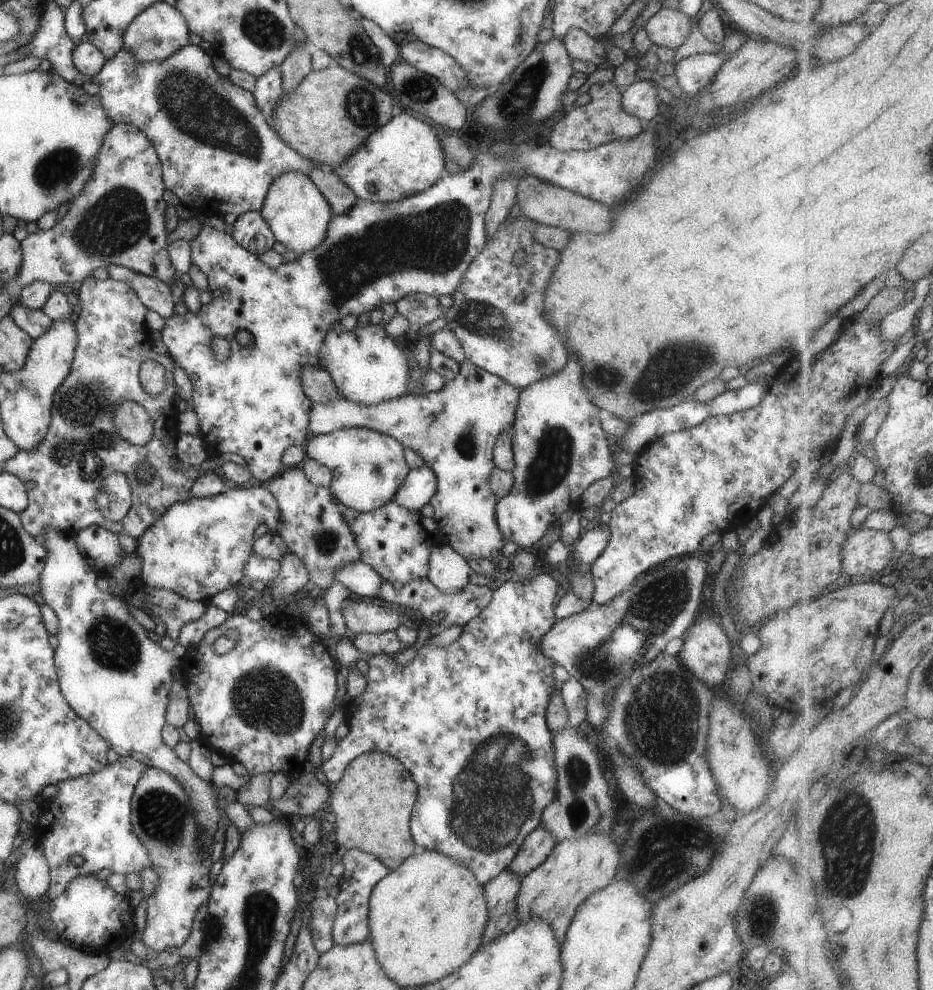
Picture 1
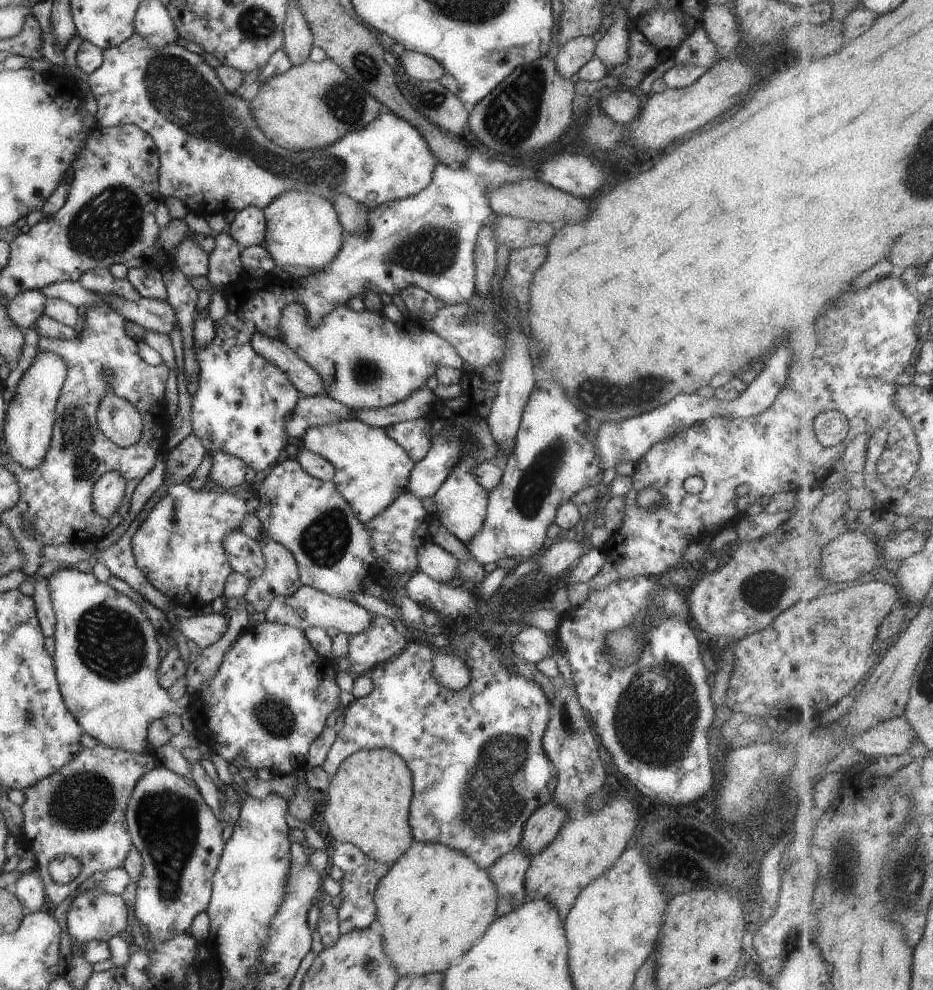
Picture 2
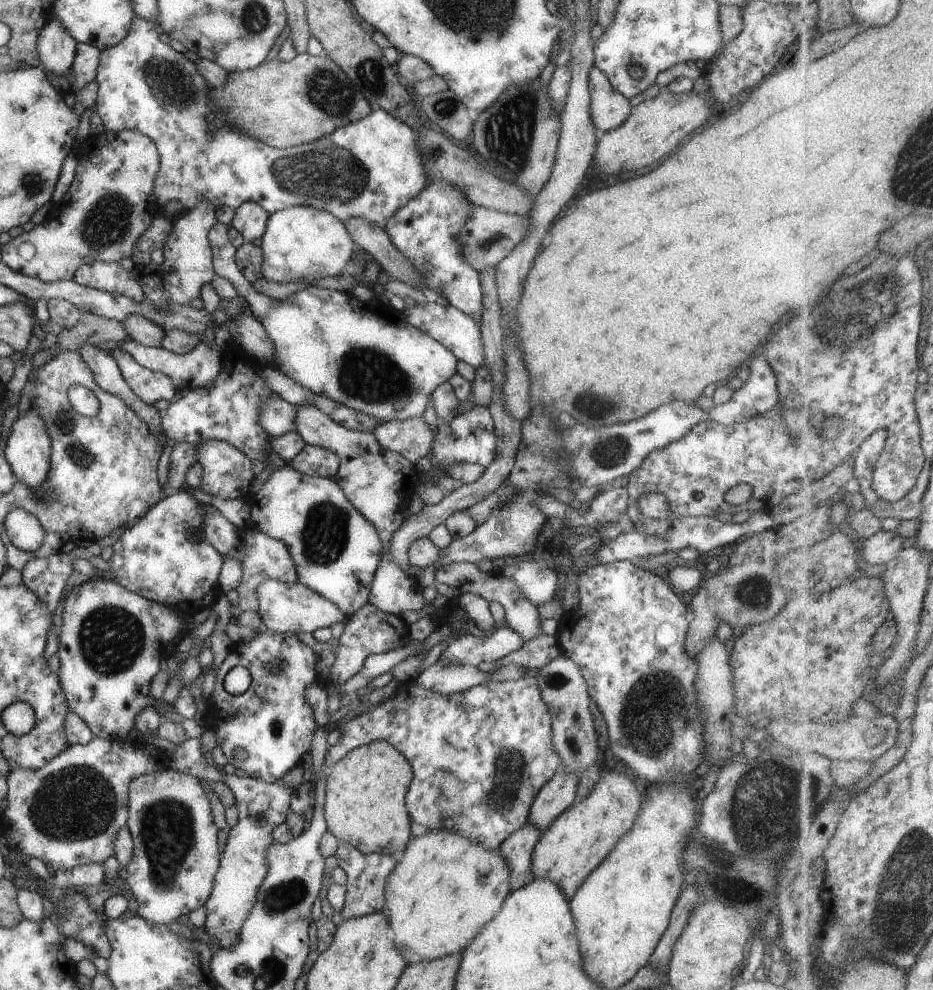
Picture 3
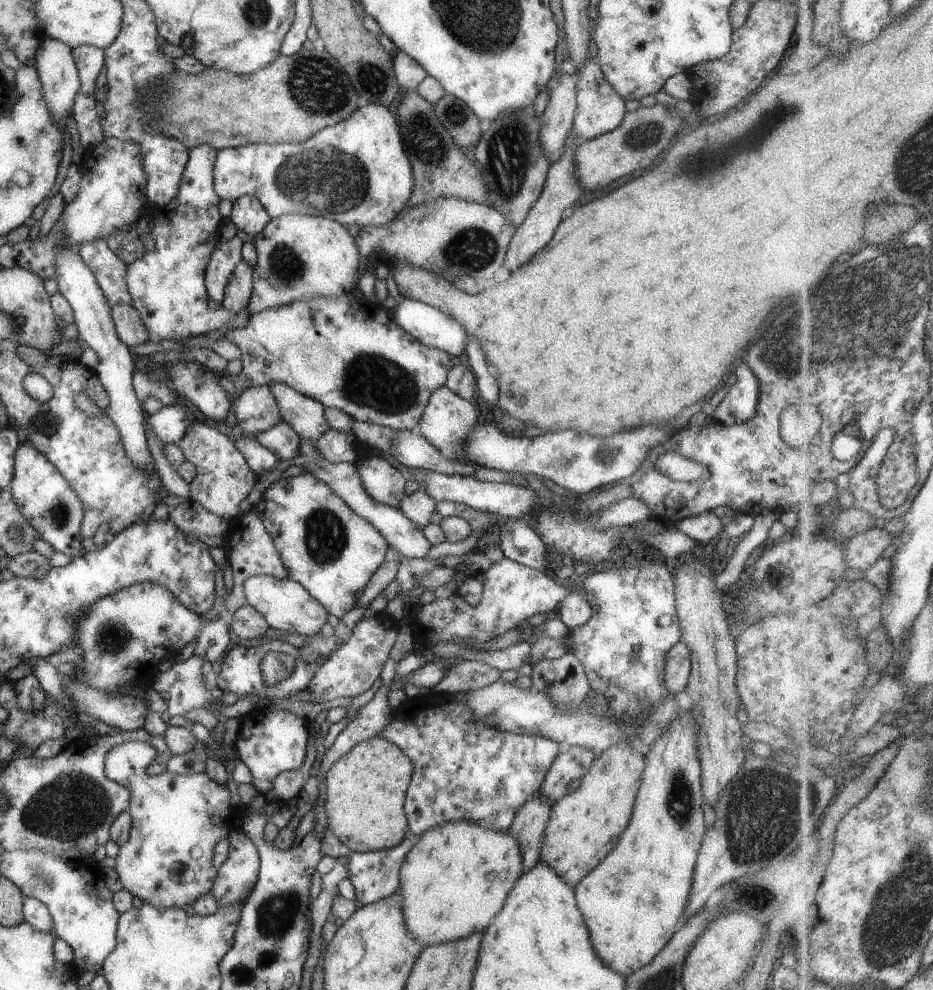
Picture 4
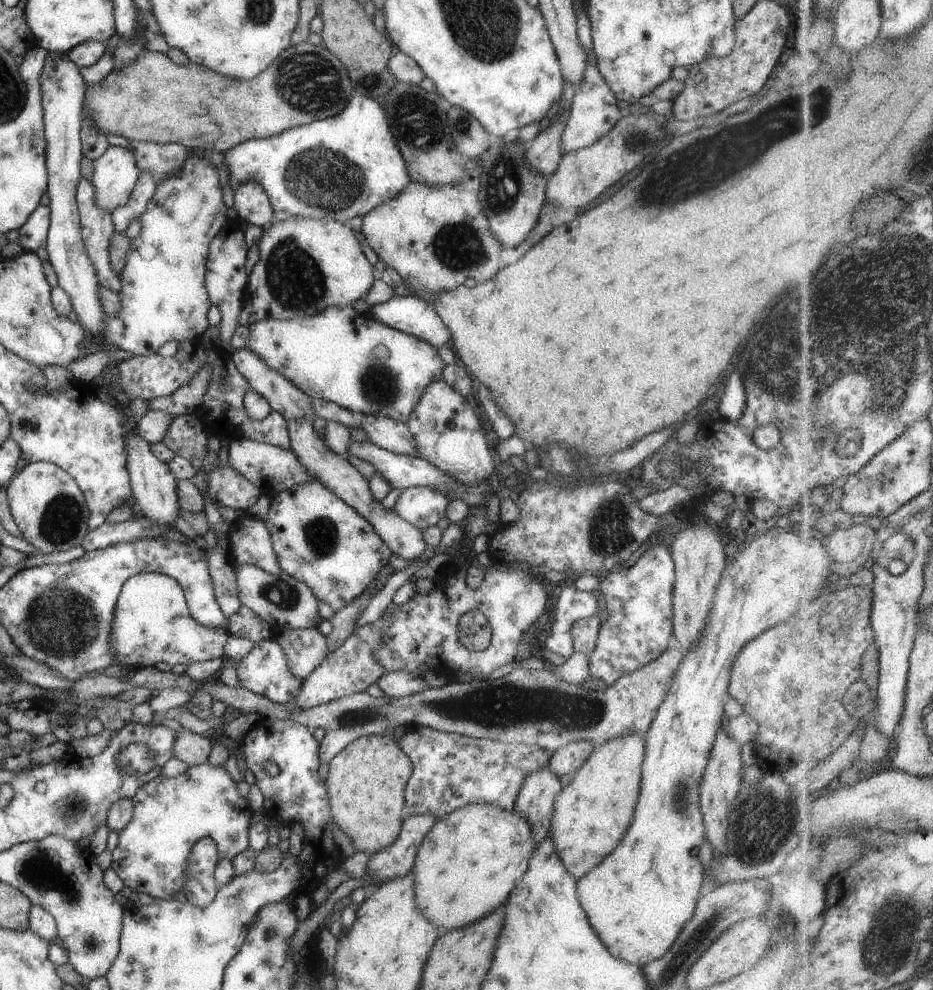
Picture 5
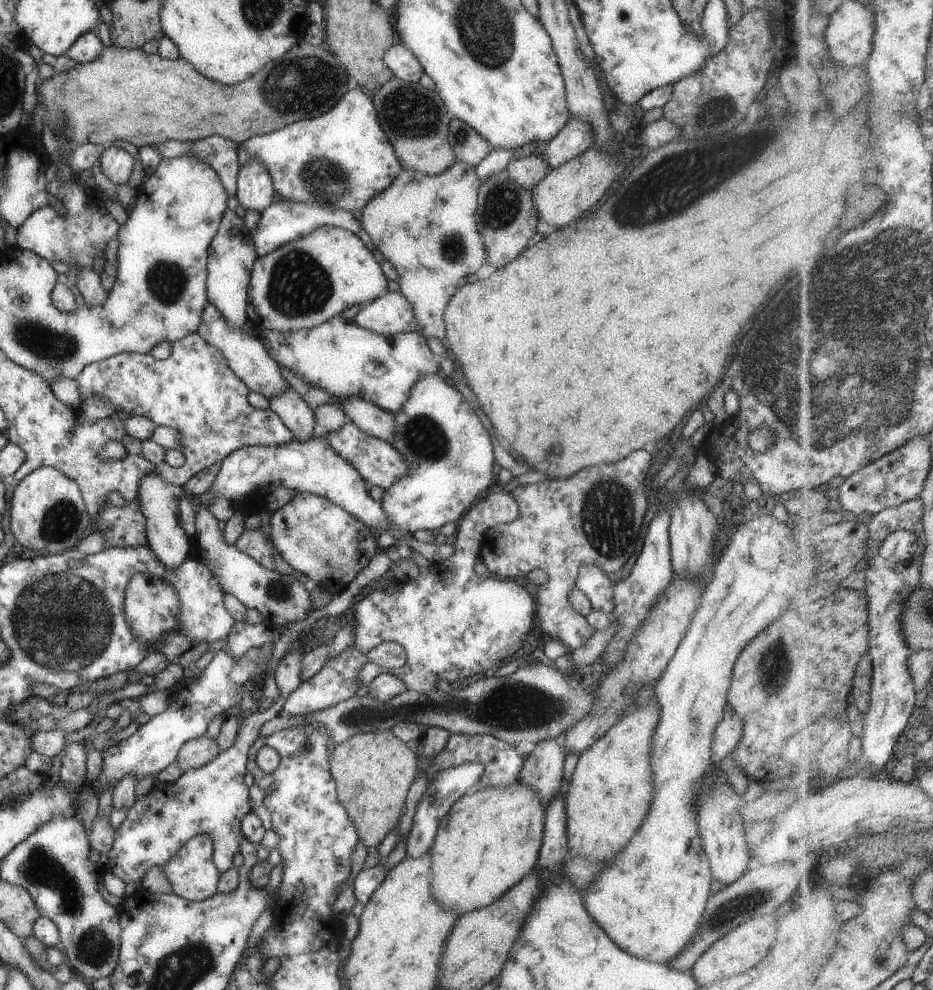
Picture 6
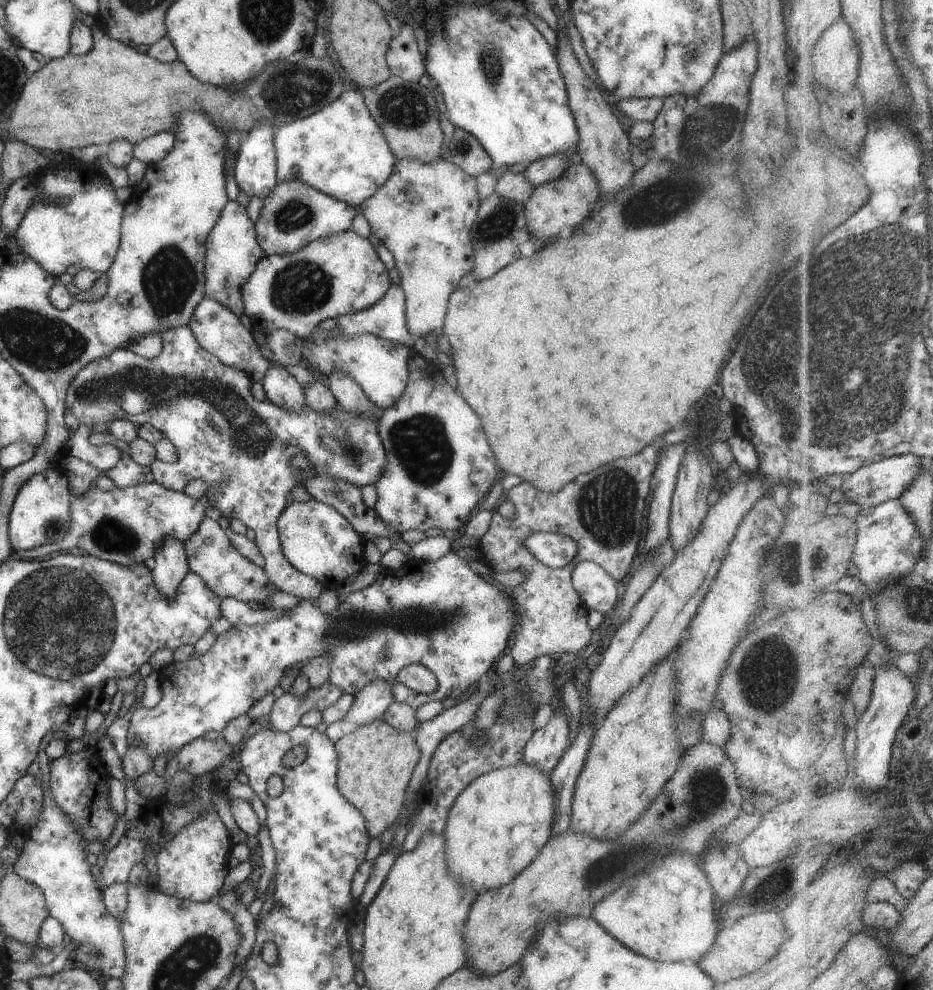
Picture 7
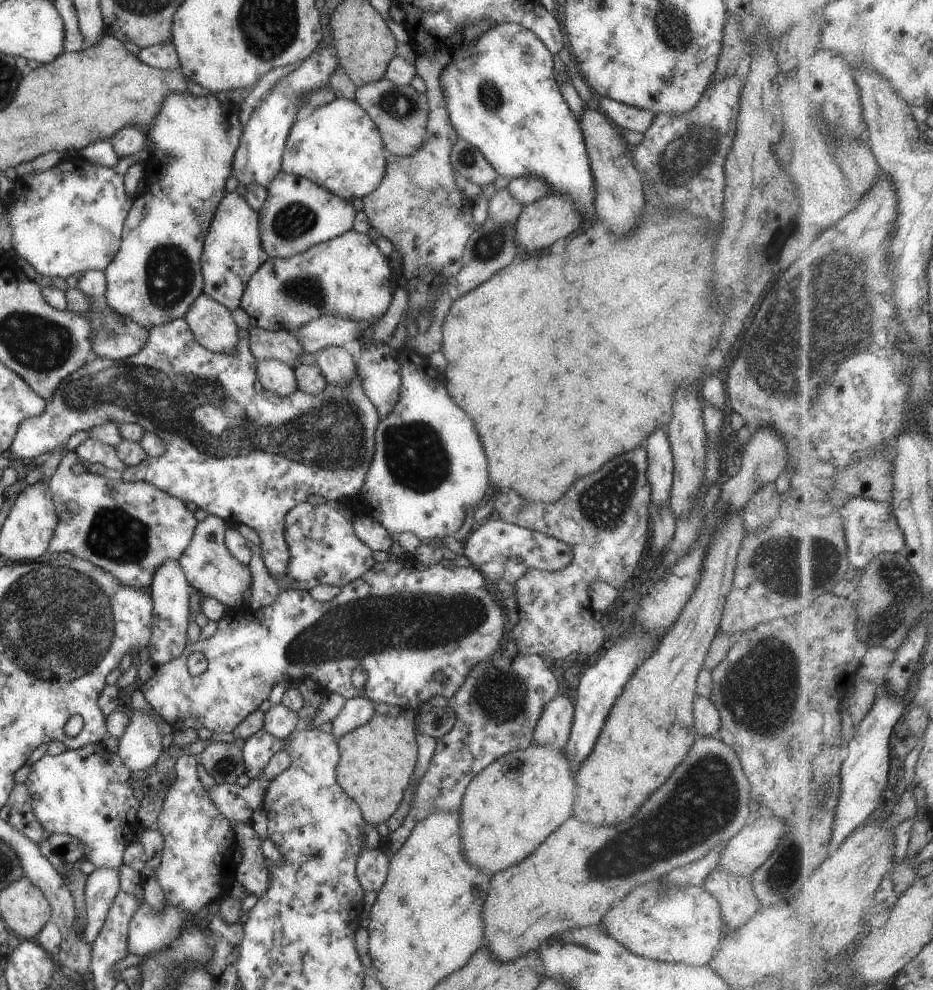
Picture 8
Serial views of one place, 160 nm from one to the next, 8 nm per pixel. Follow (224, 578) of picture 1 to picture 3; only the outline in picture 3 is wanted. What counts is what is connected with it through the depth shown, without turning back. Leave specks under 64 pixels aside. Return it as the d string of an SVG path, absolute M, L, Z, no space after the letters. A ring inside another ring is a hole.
M185 486L160 498L150 506L133 524L124 528L119 538L112 544L112 556L107 563L100 566L102 574L95 574L88 579L107 578L120 584L132 593L150 601L170 607L181 616L192 616L205 608L209 609L220 595L218 574L224 558L209 544L202 534L204 508L186 490ZM188 528L195 528L200 537L189 540L185 537Z

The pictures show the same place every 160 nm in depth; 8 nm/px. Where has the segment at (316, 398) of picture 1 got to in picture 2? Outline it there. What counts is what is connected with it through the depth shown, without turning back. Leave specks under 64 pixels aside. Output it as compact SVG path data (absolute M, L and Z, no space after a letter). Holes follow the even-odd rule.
M256 332L249 339L251 348L280 368L293 383L298 392L306 397L323 395L324 386L317 372L303 359L300 359L283 341L270 339L261 332Z

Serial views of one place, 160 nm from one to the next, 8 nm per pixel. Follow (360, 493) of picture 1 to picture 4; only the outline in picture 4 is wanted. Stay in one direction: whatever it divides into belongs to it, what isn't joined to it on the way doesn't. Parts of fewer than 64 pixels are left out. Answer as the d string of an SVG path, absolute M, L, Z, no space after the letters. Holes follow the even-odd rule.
M268 383L275 399L280 418L301 439L317 440L328 428L320 402L295 392L283 383ZM359 456L351 464L354 464L359 480L371 500L398 508L400 500L405 496L405 478L395 466L380 459L360 461Z

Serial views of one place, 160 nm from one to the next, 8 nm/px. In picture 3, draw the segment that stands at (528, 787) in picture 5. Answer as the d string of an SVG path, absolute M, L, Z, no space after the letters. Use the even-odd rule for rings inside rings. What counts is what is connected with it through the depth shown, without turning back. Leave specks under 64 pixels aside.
M526 822L496 848L495 851L505 861L509 871L509 893L527 886L532 881L530 856L541 833L538 828Z

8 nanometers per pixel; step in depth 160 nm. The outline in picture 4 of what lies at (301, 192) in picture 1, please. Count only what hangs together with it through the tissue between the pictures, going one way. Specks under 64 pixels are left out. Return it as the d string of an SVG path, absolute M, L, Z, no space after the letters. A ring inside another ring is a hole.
M293 213L270 217L270 219L267 221L267 224L254 236L253 244L255 245L257 256L256 263L252 266L251 296L248 298L248 305L245 308L249 316L251 316L253 313L262 311L263 309L278 307L279 305L284 305L294 301L295 299L300 299L303 297L336 297L342 295L343 293L349 293L351 289L355 287L355 284L357 284L357 280L359 280L359 276L363 269L362 265L360 264L360 260L358 259L355 239L347 233L347 227L325 217Z

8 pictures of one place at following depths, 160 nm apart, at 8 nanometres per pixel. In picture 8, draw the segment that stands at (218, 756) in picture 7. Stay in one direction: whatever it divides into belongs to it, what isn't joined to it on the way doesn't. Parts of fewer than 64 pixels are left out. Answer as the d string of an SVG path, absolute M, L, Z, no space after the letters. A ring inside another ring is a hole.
M211 741L197 755L198 764L216 782L233 783L242 775L243 759L240 744Z

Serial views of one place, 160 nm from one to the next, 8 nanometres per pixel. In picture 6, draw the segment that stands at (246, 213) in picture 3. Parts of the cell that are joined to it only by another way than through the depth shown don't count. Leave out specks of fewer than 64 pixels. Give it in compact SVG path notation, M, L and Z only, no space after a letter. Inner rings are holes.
M251 160L238 168L236 193L238 204L247 212L263 212L276 199L266 168Z

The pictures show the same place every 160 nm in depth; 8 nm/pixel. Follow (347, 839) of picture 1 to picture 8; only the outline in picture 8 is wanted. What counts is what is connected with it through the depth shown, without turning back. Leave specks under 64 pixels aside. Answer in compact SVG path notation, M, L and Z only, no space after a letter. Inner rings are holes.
M402 709L399 716L377 712L365 724L340 736L335 767L337 784L360 808L363 820L377 826L395 812L417 758L414 727L417 709Z

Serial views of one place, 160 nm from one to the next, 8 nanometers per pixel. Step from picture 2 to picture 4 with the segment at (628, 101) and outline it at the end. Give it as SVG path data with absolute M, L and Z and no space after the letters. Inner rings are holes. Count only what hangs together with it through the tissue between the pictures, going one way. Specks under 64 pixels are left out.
M592 52L576 74L576 111L572 118L571 132L578 142L595 138L604 132L609 132L621 124L626 113L625 101L615 92L615 89L604 79L599 64Z

